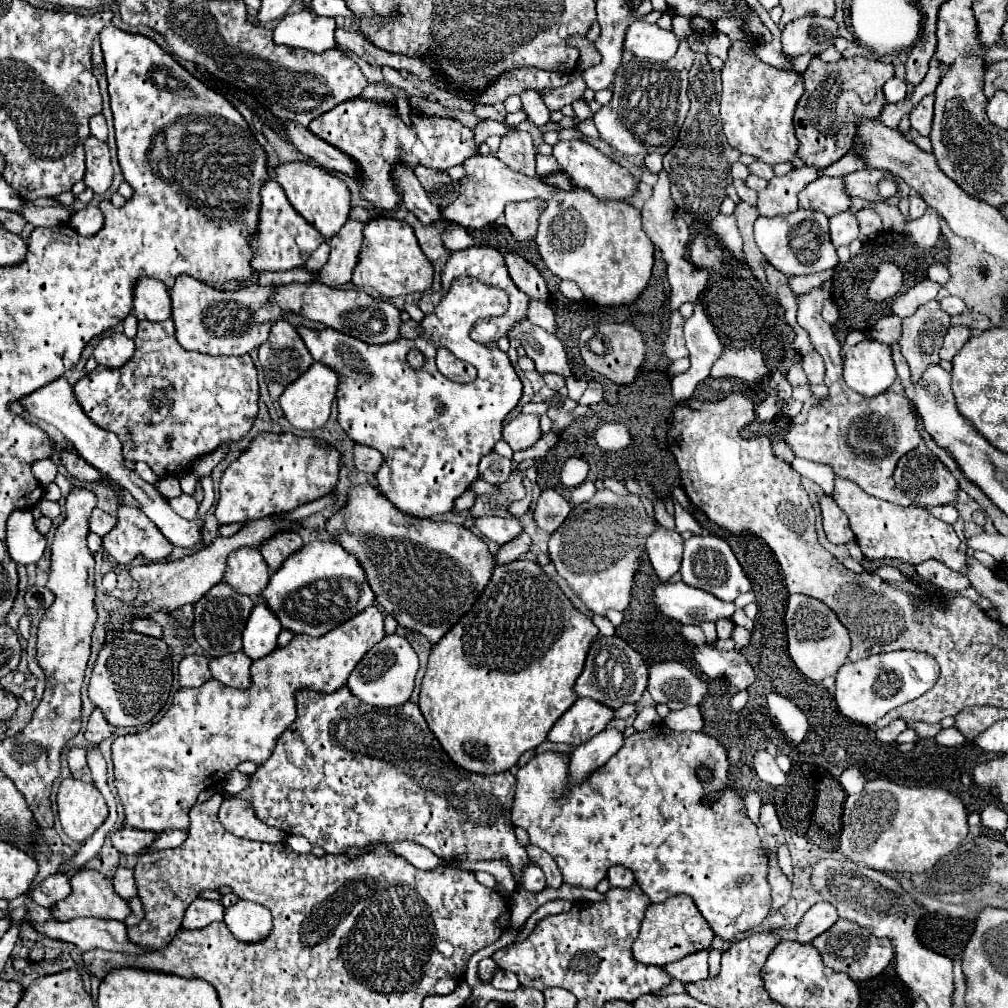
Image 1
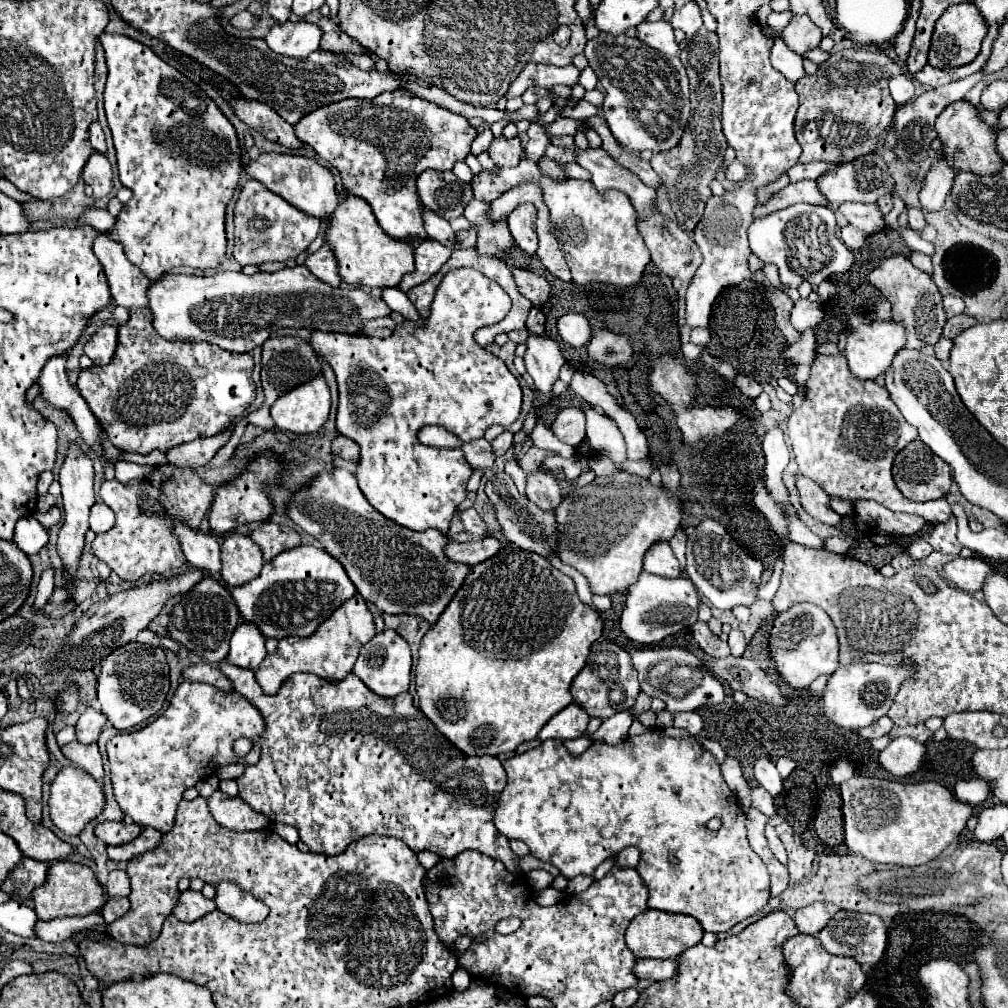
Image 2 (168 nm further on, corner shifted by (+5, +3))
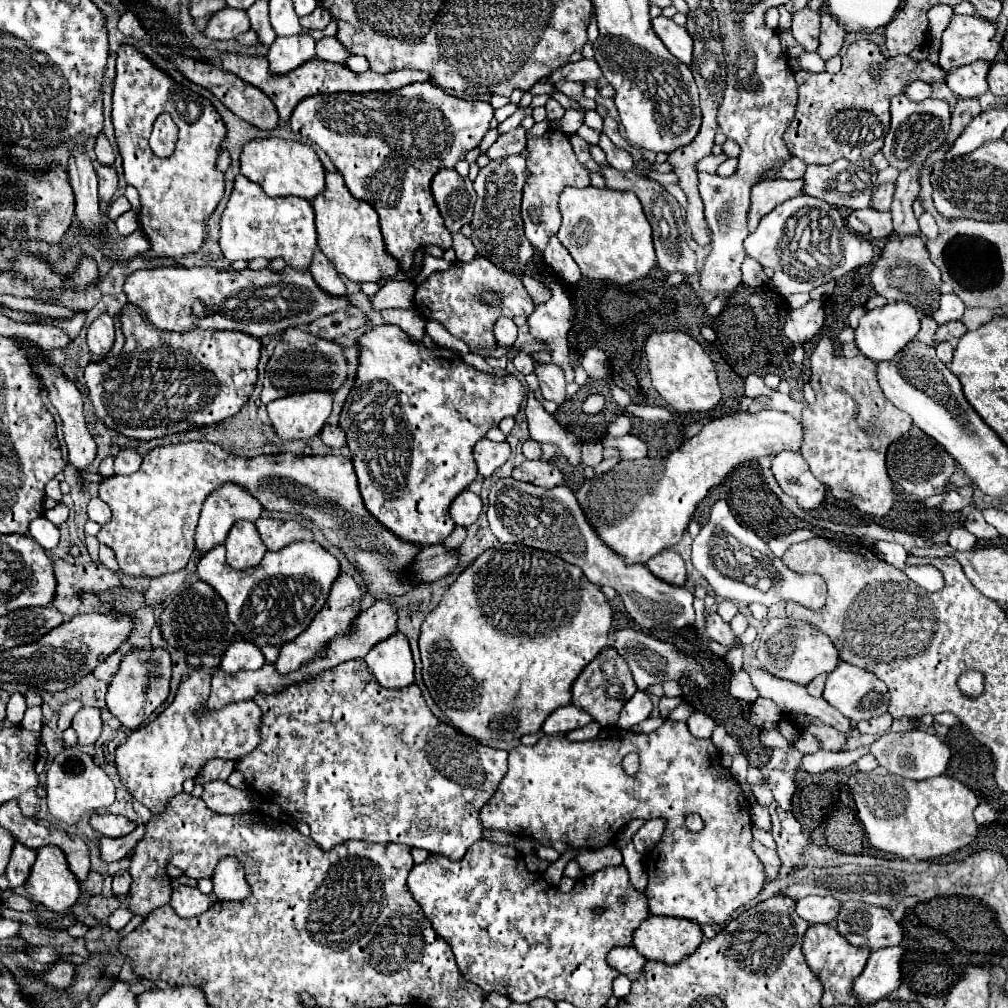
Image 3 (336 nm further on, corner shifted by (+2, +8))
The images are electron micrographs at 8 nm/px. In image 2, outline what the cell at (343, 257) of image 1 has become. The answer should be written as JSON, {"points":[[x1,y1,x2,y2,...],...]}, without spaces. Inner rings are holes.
{"points":[[322,246,320,250,312,252,306,260,306,268,322,282,330,284,332,288,336,288,340,284,340,276,338,276,338,264,334,260,334,254,328,246]]}

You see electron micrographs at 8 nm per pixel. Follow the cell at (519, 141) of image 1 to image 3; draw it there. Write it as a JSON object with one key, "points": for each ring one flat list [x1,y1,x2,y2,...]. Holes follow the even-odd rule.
{"points":[[519,125,517,129,499,135,499,139,487,149,487,157,489,157,489,159,497,159,497,157,517,155,517,153,523,153,525,145,527,145,525,129]]}

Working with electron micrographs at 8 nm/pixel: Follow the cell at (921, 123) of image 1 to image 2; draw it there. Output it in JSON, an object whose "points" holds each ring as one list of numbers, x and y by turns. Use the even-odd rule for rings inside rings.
{"points":[[976,72,968,78,962,78,962,80,956,80,956,82,950,82,942,88,934,88,930,92,924,92,922,96,910,100,910,104,904,104,896,110,894,114,894,130,896,130,896,146,894,146,894,154,900,162,922,162,928,158,928,150,930,150,930,144,932,140,936,140,936,118,940,116,942,108,950,106,950,102,956,102,956,100,962,100,964,94,976,84,980,82,982,78,982,72]]}

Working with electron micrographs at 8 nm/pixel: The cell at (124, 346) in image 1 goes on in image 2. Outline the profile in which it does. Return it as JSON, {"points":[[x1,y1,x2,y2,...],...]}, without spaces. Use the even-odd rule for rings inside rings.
{"points":[[104,324,96,330,96,334,84,344,84,354,94,360,94,364,104,366,112,360,118,344,118,328]]}

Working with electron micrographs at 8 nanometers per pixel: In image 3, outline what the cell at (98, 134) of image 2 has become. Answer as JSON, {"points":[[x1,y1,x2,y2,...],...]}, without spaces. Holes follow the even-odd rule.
{"points":[[103,133,97,137,95,153,97,153,97,161,99,161,99,163,103,163,103,165,113,165,115,155,113,155,113,149,111,149,111,145,109,145,109,141,107,141,107,137,105,137]]}

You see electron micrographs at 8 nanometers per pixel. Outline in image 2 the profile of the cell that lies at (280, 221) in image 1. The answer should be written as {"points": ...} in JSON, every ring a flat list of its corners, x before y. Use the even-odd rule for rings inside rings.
{"points":[[248,180,234,206,232,256,240,266,246,266,246,264,258,266,270,260,284,262,288,258,298,258,298,254,304,252,318,236,320,222,322,222,320,218,294,208,280,196,274,196,274,192,266,190,260,182]]}

